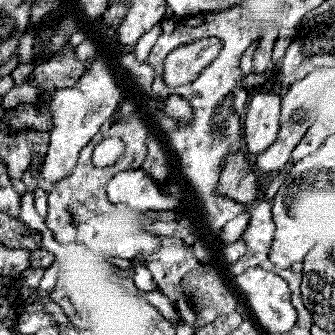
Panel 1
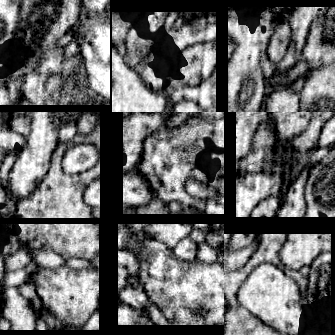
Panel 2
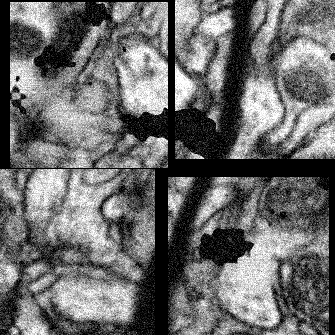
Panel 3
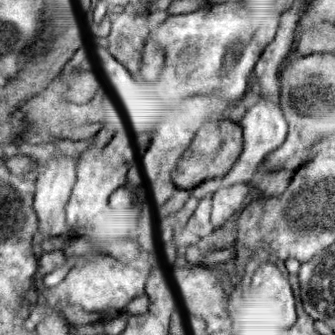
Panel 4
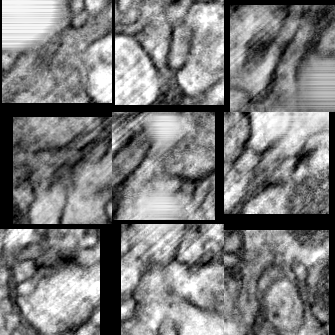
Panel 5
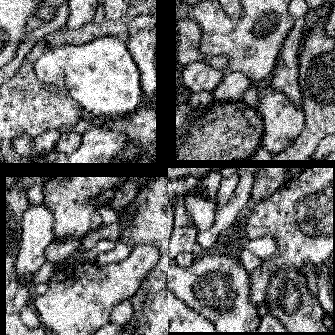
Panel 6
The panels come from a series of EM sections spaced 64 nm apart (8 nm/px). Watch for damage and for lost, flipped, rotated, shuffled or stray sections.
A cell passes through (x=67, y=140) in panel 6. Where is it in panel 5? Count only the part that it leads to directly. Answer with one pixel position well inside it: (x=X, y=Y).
(x=95, y=151)

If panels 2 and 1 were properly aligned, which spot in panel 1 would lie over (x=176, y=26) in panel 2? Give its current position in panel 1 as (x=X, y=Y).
(x=166, y=27)

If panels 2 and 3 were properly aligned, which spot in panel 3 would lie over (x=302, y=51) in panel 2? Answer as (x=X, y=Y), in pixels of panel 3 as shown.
(x=275, y=29)

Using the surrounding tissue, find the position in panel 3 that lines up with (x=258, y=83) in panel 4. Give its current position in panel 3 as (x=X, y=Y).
(x=252, y=65)

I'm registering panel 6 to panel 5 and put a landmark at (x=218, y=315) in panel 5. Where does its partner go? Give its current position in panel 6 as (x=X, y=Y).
(x=207, y=311)

